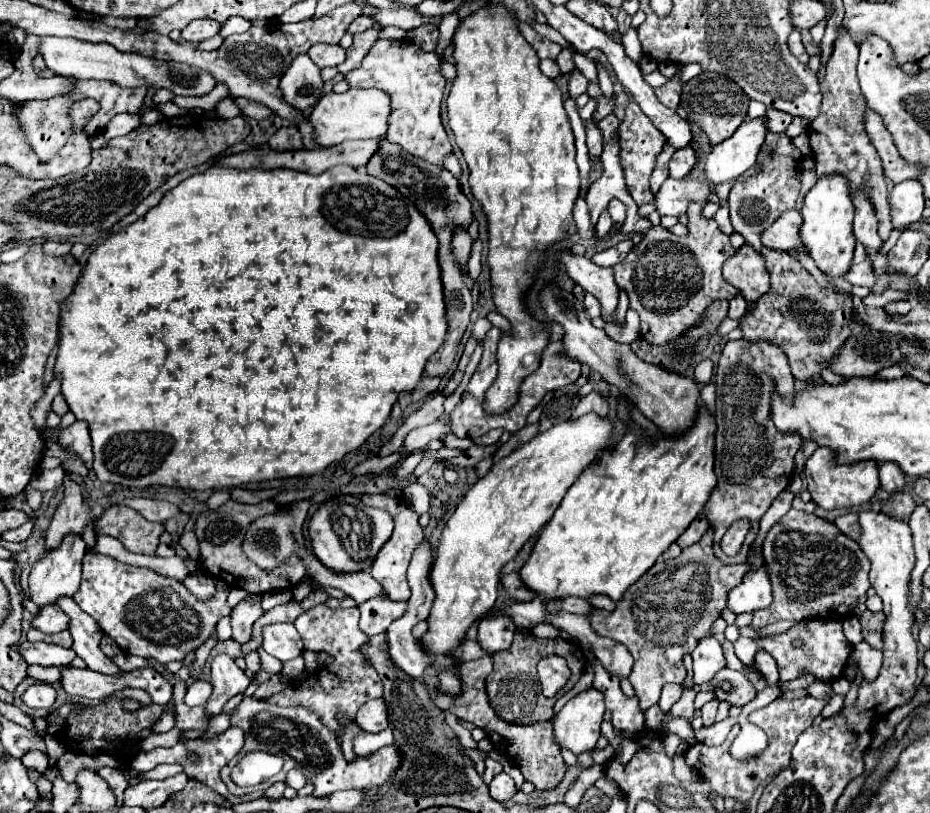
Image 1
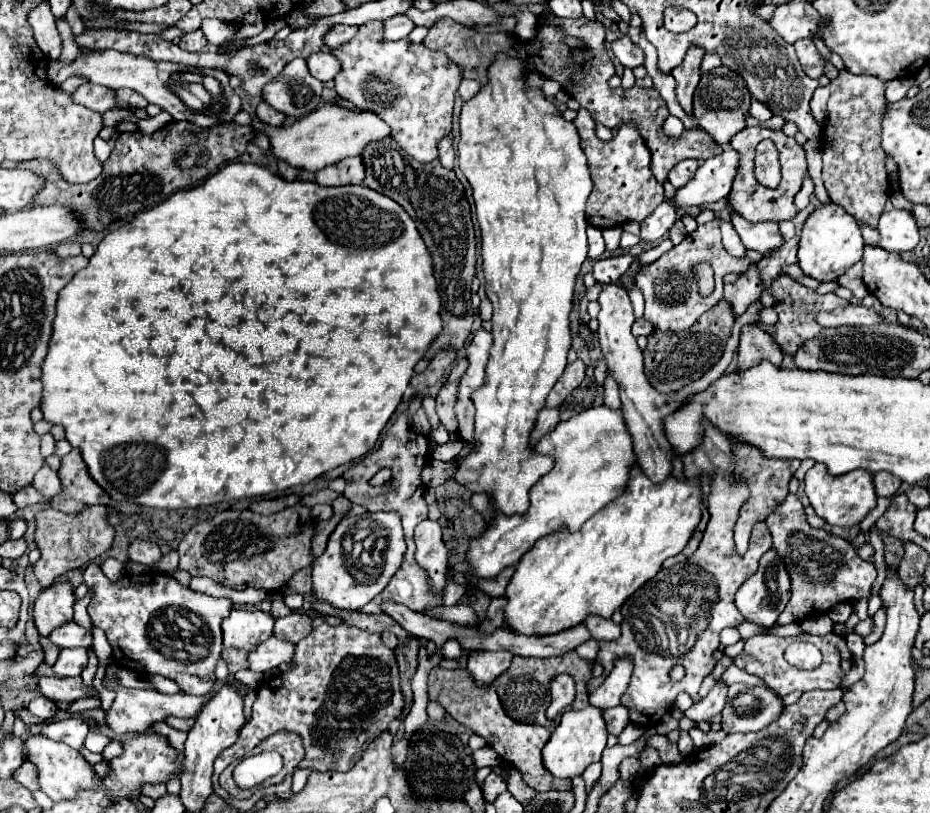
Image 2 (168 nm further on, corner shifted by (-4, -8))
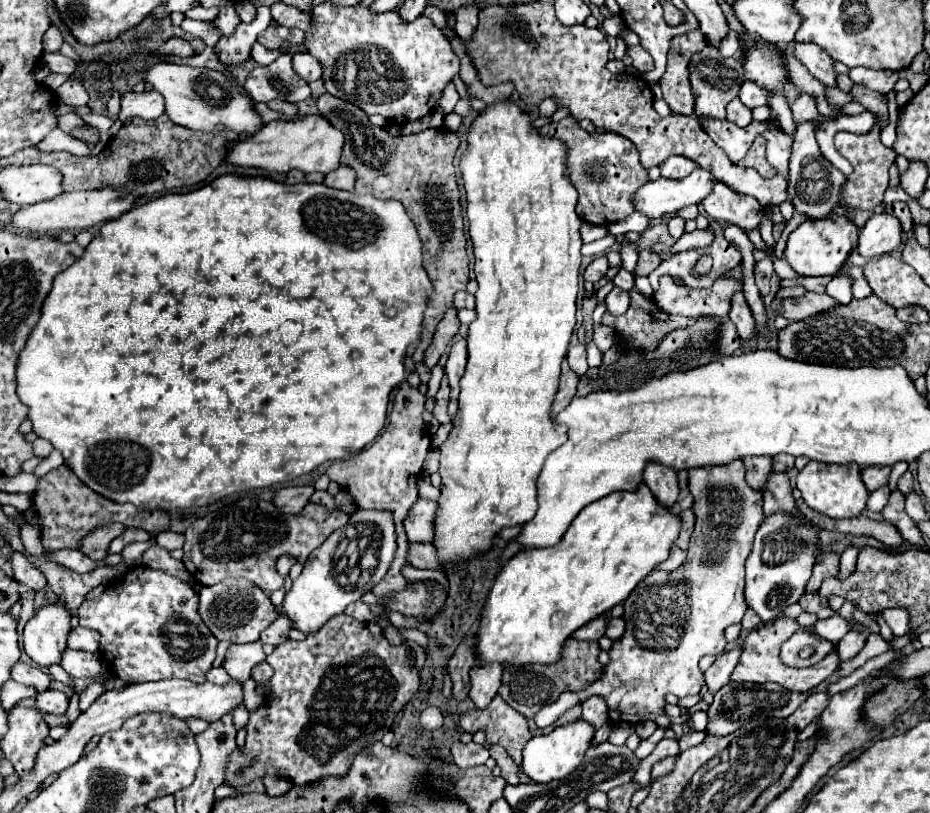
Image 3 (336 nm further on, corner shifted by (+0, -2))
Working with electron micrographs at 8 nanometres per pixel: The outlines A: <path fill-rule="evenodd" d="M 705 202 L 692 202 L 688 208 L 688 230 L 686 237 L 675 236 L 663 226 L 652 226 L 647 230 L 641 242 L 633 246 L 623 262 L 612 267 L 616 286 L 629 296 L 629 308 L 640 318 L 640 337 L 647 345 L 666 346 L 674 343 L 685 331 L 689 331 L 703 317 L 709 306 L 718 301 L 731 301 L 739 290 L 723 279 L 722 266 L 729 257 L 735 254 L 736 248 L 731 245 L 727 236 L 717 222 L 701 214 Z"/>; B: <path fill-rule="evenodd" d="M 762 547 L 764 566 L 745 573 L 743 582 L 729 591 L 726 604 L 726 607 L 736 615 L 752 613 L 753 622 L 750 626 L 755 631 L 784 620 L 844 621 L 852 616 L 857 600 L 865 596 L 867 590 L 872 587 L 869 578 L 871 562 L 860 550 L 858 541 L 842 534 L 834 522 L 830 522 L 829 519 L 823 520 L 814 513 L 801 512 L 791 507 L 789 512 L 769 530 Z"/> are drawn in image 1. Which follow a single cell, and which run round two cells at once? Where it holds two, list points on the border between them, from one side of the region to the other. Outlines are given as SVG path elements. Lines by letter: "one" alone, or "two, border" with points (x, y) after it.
A: one
B: two, border (764, 565), (770, 581), (772, 599), (765, 607), (751, 612)

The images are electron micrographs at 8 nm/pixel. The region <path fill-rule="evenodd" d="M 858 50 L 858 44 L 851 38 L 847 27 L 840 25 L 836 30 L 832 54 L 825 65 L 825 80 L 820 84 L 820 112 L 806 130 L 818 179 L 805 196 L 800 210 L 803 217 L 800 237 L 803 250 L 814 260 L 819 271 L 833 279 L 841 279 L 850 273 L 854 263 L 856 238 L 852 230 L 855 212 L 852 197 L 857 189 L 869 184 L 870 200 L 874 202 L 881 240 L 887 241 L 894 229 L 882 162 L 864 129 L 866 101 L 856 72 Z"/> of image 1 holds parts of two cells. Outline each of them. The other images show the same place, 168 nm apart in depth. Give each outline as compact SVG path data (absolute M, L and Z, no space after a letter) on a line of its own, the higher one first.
M840 25L836 30L836 40L832 47L832 54L826 63L827 73L824 82L820 84L822 104L817 118L809 124L806 132L809 136L812 155L815 160L814 170L817 177L831 174L841 174L851 185L851 195L857 189L869 184L870 200L874 202L878 233L883 241L887 241L893 228L889 193L886 188L884 171L880 156L864 129L864 107L866 107L858 84L856 66L859 56L858 44L853 41L847 27Z
M837 173L823 175L810 188L800 210L803 217L800 230L803 250L823 275L833 279L841 279L850 273L854 263L856 238L852 230L855 212L852 197L851 185L845 176Z

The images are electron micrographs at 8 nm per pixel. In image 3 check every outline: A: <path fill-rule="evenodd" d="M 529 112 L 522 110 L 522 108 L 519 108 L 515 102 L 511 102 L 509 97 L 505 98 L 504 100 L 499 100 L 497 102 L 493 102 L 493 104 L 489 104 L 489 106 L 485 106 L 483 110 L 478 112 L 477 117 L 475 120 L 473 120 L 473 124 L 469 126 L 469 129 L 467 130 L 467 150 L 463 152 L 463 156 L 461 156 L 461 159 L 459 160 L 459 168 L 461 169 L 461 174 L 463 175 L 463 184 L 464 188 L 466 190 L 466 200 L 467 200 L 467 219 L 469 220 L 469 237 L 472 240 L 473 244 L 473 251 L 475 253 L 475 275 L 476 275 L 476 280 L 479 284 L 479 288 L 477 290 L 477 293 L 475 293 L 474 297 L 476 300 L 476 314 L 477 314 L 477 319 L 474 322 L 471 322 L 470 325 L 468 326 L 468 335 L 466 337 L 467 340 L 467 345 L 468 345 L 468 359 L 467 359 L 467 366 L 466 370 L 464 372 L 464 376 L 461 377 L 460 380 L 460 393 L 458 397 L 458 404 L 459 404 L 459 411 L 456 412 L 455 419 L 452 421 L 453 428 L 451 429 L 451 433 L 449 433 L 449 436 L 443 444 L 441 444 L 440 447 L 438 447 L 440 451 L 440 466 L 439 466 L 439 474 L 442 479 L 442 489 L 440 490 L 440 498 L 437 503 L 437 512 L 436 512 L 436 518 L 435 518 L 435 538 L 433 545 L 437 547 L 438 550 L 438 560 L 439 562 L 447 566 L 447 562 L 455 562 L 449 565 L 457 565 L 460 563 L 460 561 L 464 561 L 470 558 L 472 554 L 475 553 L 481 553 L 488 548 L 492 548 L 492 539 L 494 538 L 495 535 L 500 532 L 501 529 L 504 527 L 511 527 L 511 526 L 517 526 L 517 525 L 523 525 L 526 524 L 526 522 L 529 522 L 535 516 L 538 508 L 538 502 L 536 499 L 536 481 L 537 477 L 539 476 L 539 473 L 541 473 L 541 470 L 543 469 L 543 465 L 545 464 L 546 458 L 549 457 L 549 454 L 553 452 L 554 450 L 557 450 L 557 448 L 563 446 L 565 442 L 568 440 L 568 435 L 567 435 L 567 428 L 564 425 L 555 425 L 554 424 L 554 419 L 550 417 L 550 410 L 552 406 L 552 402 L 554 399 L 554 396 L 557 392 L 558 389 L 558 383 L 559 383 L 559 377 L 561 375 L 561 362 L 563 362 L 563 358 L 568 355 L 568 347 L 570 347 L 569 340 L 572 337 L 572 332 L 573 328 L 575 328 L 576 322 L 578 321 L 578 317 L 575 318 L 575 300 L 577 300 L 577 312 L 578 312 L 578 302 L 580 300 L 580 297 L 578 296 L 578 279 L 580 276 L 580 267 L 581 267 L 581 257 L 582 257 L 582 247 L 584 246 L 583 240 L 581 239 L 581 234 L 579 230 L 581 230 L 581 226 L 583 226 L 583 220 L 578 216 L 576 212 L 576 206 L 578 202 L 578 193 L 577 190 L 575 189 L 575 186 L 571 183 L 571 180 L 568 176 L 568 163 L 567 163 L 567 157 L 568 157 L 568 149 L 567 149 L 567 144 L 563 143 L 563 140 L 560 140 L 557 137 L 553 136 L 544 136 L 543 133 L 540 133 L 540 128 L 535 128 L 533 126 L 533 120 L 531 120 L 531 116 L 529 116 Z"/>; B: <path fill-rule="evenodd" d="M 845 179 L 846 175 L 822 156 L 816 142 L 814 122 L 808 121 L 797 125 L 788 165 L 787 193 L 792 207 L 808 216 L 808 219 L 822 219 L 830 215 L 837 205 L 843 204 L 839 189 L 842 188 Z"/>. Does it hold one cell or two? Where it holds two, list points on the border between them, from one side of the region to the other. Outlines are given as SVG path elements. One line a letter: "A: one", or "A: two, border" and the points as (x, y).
A: one
B: one

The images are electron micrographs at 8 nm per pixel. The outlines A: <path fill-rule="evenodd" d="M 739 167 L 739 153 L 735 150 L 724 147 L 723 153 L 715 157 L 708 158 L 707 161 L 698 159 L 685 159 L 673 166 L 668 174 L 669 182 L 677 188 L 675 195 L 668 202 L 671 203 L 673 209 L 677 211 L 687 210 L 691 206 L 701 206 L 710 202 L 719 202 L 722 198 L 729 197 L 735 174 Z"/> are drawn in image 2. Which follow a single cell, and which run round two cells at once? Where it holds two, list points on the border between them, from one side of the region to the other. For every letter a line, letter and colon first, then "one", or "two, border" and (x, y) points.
A: two, border (700, 160), (692, 178), (677, 188)

